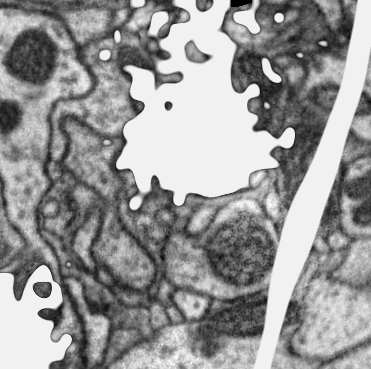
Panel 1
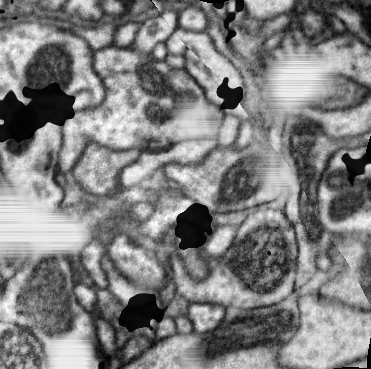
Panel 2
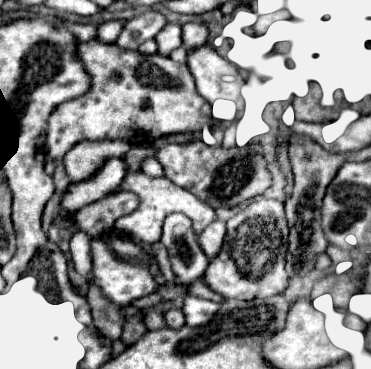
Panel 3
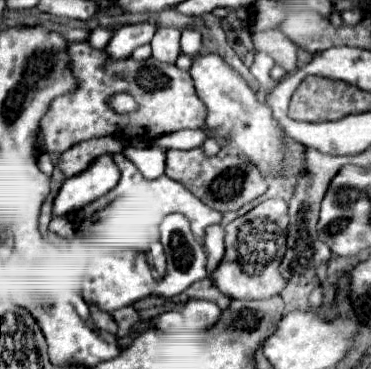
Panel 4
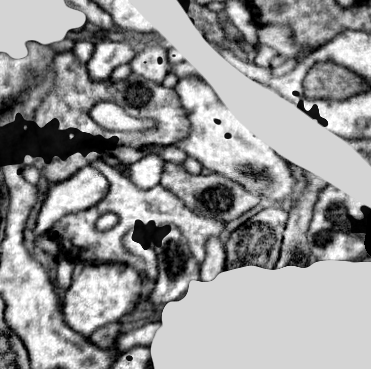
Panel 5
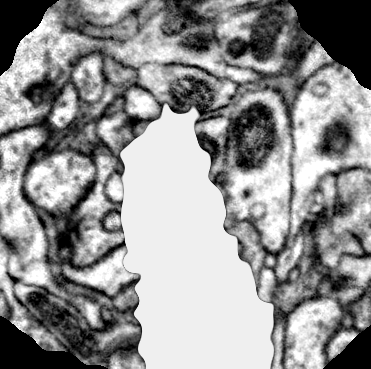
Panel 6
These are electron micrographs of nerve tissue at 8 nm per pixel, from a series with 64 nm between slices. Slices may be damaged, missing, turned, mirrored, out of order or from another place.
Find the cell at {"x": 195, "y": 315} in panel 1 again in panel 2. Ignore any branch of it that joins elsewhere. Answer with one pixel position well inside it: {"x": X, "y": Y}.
{"x": 206, "y": 317}

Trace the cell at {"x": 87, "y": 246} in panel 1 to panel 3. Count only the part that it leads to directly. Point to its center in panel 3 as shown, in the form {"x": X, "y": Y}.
{"x": 80, "y": 248}

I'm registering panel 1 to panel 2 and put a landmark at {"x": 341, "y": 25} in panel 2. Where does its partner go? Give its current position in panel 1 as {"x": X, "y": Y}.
{"x": 337, "y": 32}

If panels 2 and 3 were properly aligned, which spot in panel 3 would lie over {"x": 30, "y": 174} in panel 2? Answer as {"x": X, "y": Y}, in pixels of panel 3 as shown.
{"x": 24, "y": 165}

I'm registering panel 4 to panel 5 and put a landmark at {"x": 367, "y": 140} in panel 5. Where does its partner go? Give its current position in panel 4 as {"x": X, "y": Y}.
{"x": 352, "y": 159}

